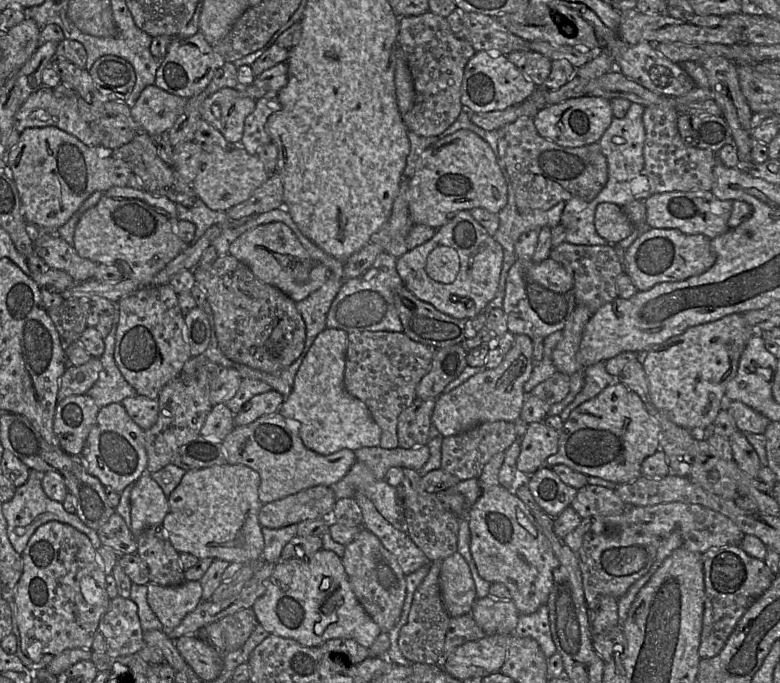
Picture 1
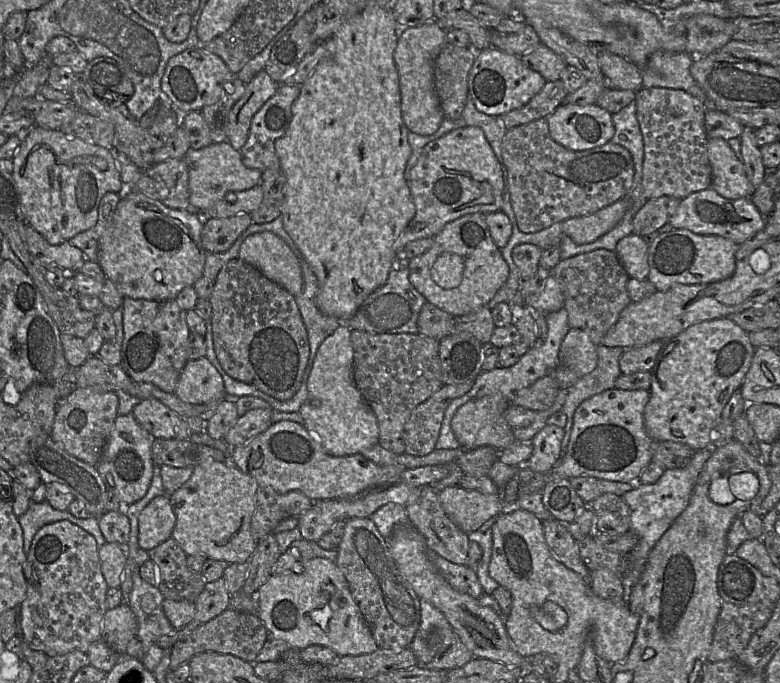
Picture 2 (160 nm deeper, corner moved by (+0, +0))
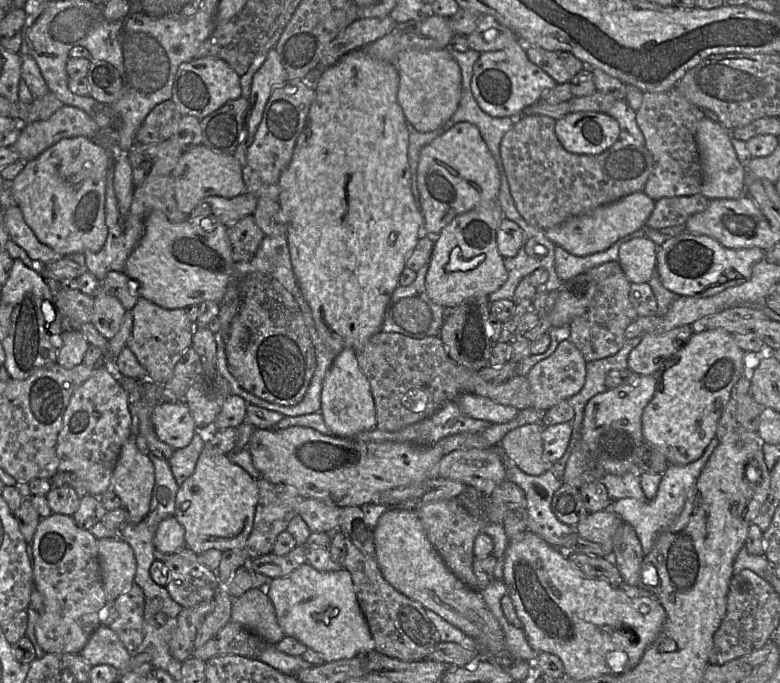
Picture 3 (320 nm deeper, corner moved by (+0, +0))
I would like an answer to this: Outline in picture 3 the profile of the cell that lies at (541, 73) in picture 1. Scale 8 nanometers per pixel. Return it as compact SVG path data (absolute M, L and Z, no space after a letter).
M525 46L529 60L551 76L557 84L569 83L585 68L585 64L568 51L547 50L539 46Z

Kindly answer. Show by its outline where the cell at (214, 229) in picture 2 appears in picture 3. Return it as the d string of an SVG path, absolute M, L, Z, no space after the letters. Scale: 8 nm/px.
M248 215L227 227L227 232L235 262L251 260L265 236L253 215Z

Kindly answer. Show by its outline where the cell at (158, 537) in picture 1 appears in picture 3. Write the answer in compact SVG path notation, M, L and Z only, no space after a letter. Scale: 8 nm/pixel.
M185 547L176 553L167 554L164 564L168 568L165 588L171 598L182 608L190 608L199 603L213 600L220 587L218 578L215 572L198 561L198 555L189 548Z

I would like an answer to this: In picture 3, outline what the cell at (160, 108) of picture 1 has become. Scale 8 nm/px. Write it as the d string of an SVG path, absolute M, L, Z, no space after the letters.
M272 48L252 78L251 92L248 100L249 108L244 119L246 137L234 152L234 157L238 160L241 167L246 165L247 150L253 143L271 93L277 88L284 87L287 83L286 71L275 48Z

